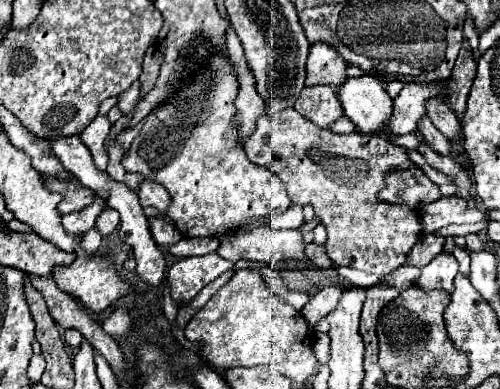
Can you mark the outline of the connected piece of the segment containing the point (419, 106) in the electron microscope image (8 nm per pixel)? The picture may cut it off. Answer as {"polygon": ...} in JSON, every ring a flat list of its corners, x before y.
{"polygon":[[448,81,434,83,406,83,400,95,394,99,394,115,388,131,394,135,406,135,418,131,418,121,426,117,426,103,432,97,448,99]]}

